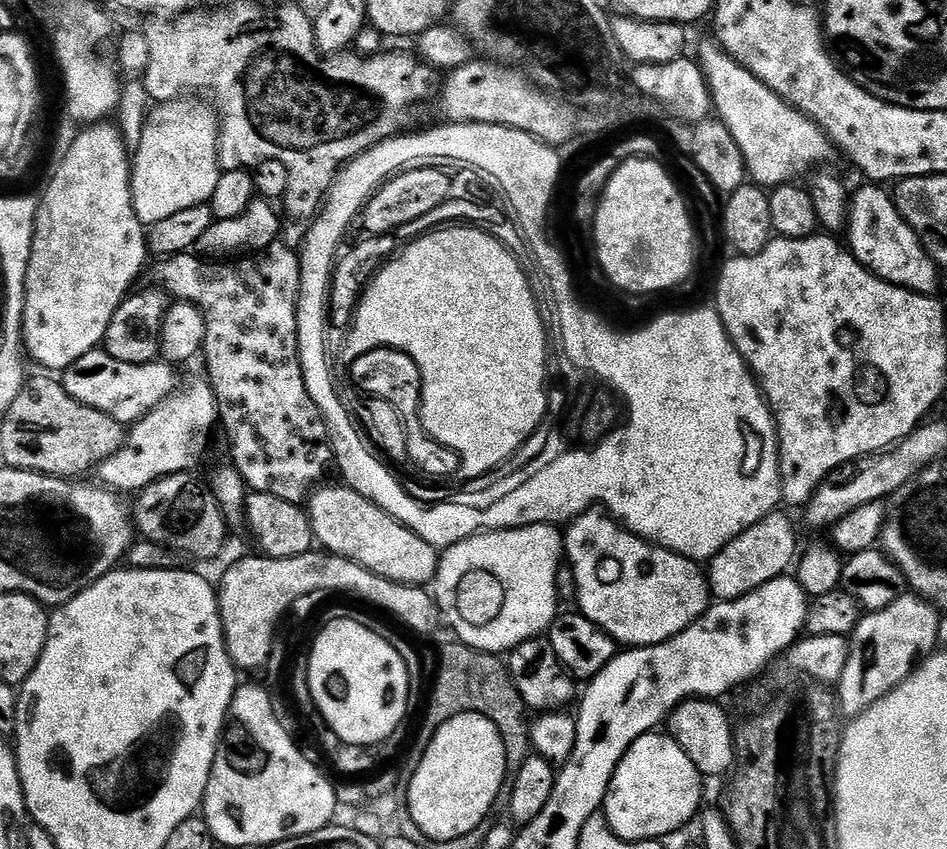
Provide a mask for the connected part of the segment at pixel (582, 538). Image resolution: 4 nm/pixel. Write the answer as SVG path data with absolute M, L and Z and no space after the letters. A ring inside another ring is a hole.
M607 511L584 512L575 518L577 520L569 528L562 548L574 569L579 611L612 640L624 636L624 646L666 644L675 641L679 632L686 631L707 610L708 584L700 577L701 565L677 552L668 556L668 560L660 560L660 568L680 568L680 572L676 572L676 576L664 576L664 572L660 572L660 584L672 584L672 588L695 588L694 600L600 600L600 568L604 568L604 588L608 588L608 576L612 576L612 584L648 584L648 580L656 580L652 572L644 572L644 564L652 568L653 545L622 526L621 521ZM589 558L600 564L600 568L578 567ZM620 560L624 560L624 568L620 568ZM608 568L620 568L620 572L608 572ZM628 568L640 568L640 572L628 572Z

